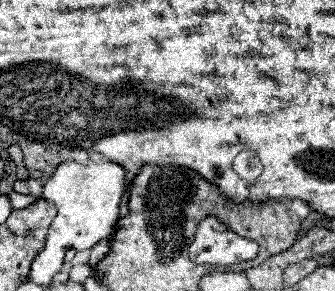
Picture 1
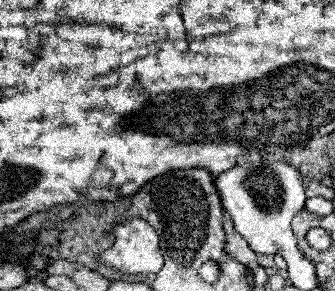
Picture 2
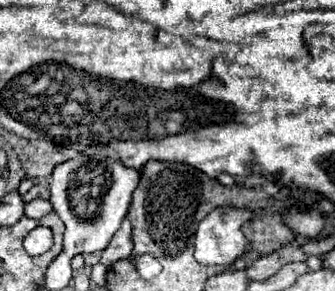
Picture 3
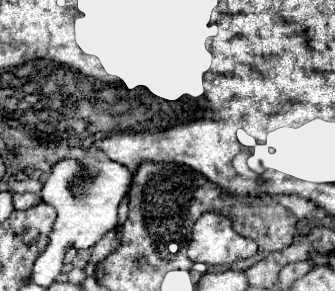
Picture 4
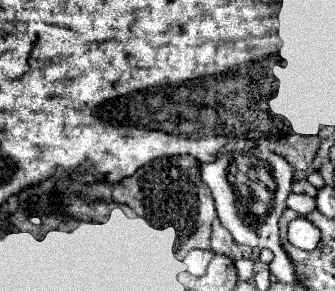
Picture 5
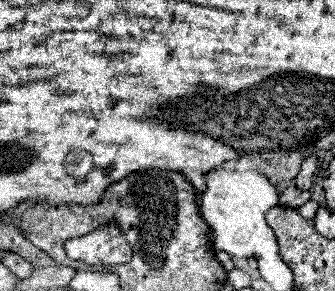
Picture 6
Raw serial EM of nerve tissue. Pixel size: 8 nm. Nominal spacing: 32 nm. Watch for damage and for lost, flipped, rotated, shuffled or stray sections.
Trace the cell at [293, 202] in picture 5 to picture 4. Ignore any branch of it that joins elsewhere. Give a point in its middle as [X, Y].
[28, 201]

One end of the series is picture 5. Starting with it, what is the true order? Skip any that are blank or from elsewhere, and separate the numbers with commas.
5, 3, 2, 4, 1, 6

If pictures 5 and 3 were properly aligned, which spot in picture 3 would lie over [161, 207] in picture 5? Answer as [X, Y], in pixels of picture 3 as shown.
[180, 210]

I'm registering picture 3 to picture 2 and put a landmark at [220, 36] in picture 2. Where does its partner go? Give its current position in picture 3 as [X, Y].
[125, 32]

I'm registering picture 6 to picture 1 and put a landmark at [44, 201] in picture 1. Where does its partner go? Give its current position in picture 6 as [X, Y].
[279, 209]

